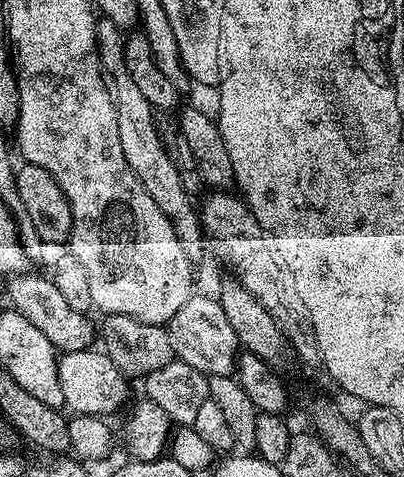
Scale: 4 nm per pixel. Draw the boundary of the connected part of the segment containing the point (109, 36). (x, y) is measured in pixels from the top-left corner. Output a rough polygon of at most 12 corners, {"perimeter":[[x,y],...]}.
{"perimeter":[[96,22],[98,62],[128,168],[191,256],[199,211],[156,111],[128,72],[123,27]]}

